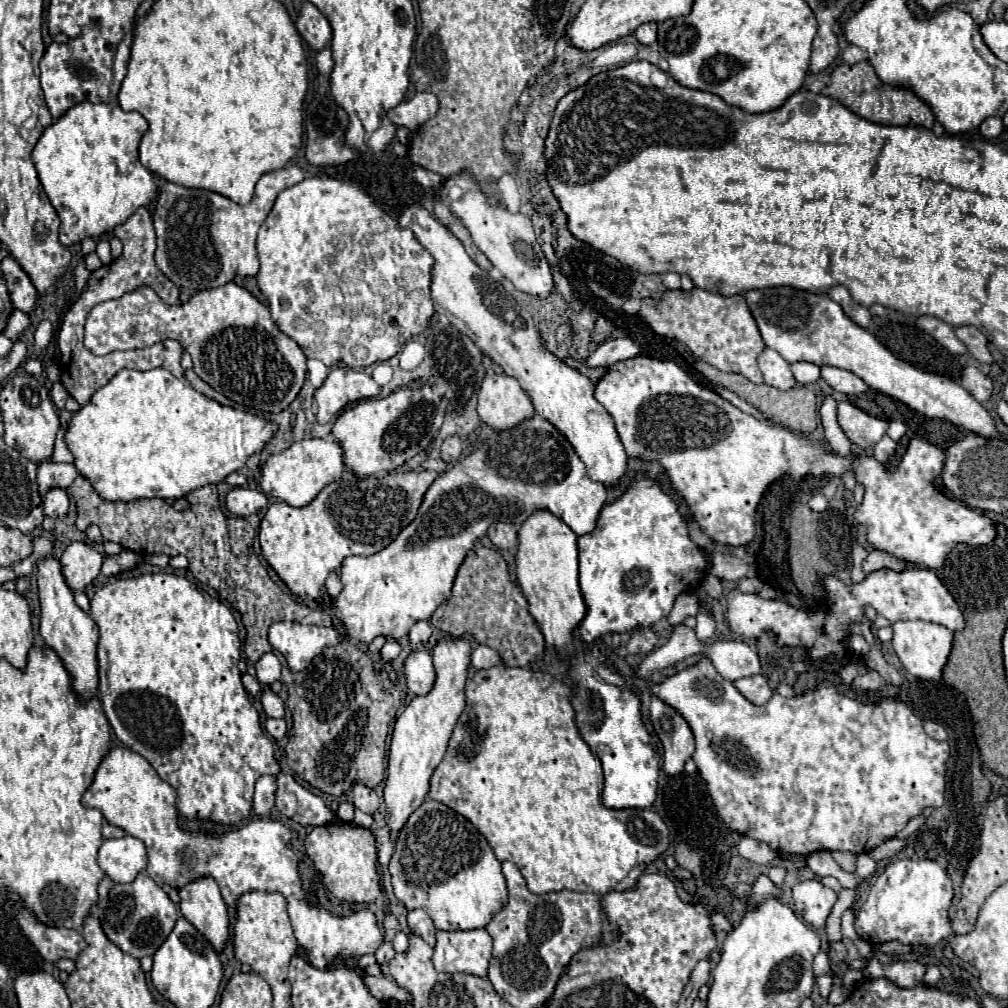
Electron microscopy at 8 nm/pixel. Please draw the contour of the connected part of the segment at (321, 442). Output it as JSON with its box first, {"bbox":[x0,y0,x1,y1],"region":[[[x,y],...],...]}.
{"bbox":[260,439,344,507],"region":[[[304,439],[298,443],[292,443],[286,451],[272,455],[262,465],[262,477],[260,487],[266,495],[276,497],[278,501],[284,501],[292,507],[304,507],[308,505],[328,483],[342,477],[344,471],[344,451],[338,441],[334,439]]]}

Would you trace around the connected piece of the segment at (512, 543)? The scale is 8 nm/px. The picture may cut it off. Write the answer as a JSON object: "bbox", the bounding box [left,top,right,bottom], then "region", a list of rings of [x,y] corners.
{"bbox":[488,523,518,549],"region":[[[492,523],[488,529],[488,537],[498,549],[518,547],[518,529],[512,523]]]}

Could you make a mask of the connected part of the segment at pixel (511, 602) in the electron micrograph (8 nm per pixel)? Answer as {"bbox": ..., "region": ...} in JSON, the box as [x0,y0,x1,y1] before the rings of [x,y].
{"bbox":[430,541,544,667],"region":[[[476,541],[474,549],[468,551],[464,563],[460,565],[452,597],[434,611],[430,623],[454,637],[472,633],[478,643],[496,649],[508,667],[528,667],[542,659],[544,653],[542,631],[536,619],[528,613],[524,595],[510,579],[504,557],[496,549],[484,547],[480,541]]]}

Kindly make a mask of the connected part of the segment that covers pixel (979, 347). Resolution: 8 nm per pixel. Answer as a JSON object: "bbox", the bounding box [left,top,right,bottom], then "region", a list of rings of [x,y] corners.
{"bbox":[956,325,992,363],"region":[[[964,325],[964,327],[956,327],[956,337],[966,345],[968,353],[976,361],[992,363],[992,355],[988,351],[988,339],[982,335],[982,331],[978,331],[972,325]]]}

